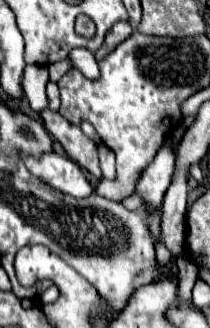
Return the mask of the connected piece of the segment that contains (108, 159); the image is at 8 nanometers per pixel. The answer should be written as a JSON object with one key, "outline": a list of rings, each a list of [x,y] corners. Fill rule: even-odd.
{"outline":[[[99,145],[99,159],[101,159],[101,171],[105,179],[115,179],[117,171],[115,171],[115,155],[109,147]]]}

